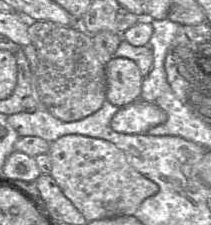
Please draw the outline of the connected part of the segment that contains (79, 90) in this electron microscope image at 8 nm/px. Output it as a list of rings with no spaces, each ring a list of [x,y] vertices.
[[[29,21],[28,33],[38,59],[38,91],[48,111],[63,122],[78,121],[98,111],[106,101],[106,70],[94,49],[92,35],[80,26],[69,27],[50,21]]]

